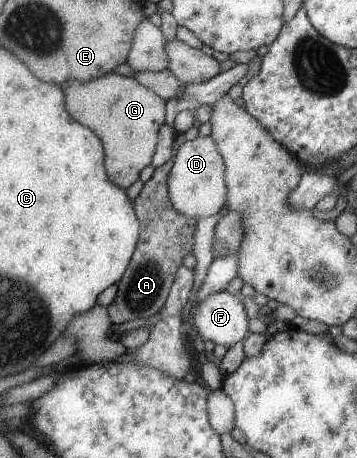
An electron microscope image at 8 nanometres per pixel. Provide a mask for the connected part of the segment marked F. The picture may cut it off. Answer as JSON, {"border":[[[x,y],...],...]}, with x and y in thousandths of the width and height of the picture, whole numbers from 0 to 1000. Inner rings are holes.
{"border":[[[611,635],[549,670],[543,714],[571,742],[641,760],[695,734],[695,692],[653,640]]]}

